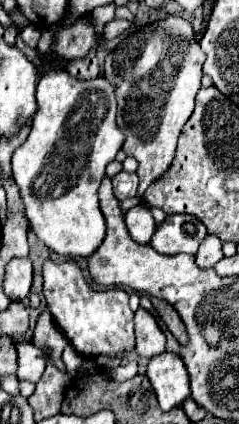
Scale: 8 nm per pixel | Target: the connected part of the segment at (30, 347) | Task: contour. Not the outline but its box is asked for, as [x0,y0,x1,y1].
[16,342,46,384]

